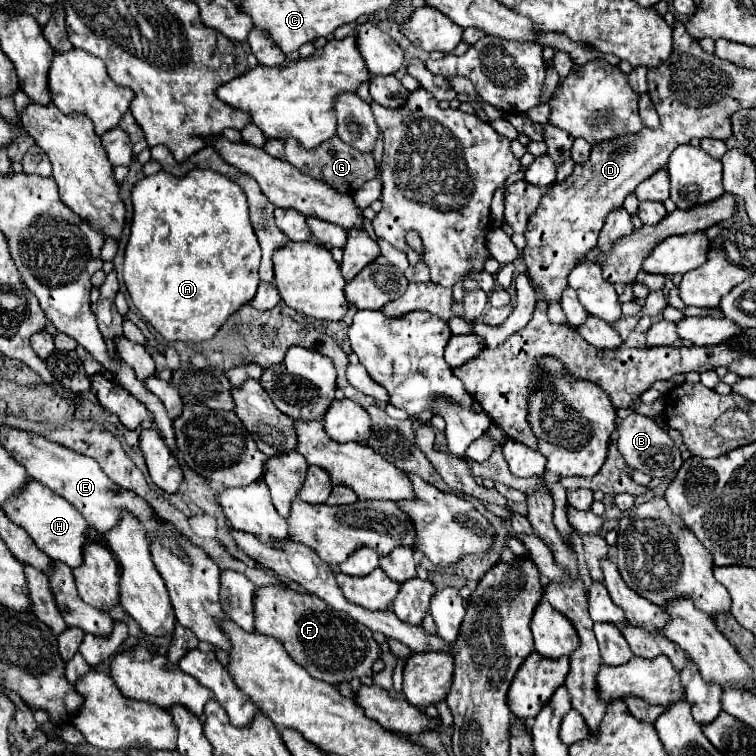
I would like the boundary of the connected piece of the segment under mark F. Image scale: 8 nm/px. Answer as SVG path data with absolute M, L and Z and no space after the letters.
M282 586L258 588L254 596L254 626L262 634L278 638L296 664L304 666L312 678L328 684L372 676L372 664L380 656L380 646L372 638L370 628L308 592Z

